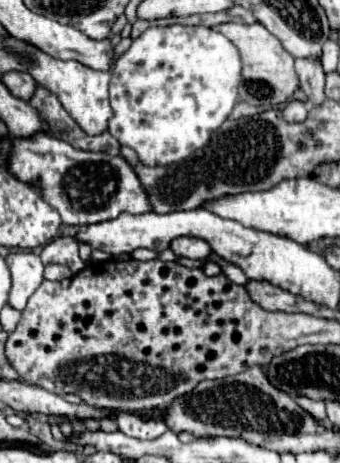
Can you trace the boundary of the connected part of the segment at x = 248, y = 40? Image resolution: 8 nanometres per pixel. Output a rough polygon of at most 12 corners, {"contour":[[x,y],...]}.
{"contour":[[262,23],[214,29],[240,47],[240,97],[286,103],[300,89],[294,57]]}

